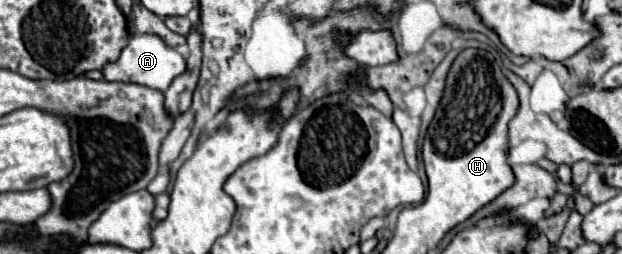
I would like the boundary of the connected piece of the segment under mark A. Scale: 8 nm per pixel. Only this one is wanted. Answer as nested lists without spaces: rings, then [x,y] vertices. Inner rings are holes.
[[[135,34],[129,38],[129,44],[123,48],[119,60],[115,64],[107,64],[103,68],[103,74],[105,74],[105,80],[111,80],[111,82],[133,82],[133,84],[141,84],[141,86],[149,86],[165,92],[171,80],[183,74],[185,70],[187,70],[185,58],[165,40],[161,40],[157,34]]]

